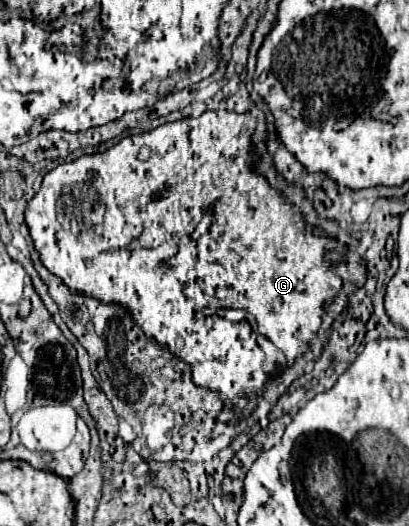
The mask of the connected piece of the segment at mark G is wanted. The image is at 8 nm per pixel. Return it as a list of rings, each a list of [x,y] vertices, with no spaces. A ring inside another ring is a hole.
[[[228,110],[218,112],[204,112],[198,118],[182,118],[178,122],[170,122],[164,126],[158,126],[148,132],[140,132],[136,136],[122,138],[116,146],[112,146],[106,152],[80,156],[74,162],[66,162],[56,166],[44,176],[42,188],[38,194],[28,202],[26,208],[26,224],[30,228],[30,236],[34,240],[34,246],[40,254],[42,264],[54,272],[68,288],[74,288],[76,292],[86,292],[88,296],[98,296],[98,300],[114,300],[122,304],[124,308],[130,308],[130,314],[134,320],[138,320],[138,326],[146,332],[146,336],[154,336],[160,344],[166,344],[170,352],[180,356],[192,366],[192,380],[198,386],[214,388],[222,394],[226,408],[220,412],[220,422],[230,422],[246,416],[250,412],[248,404],[258,398],[258,392],[262,392],[262,384],[266,384],[266,372],[262,368],[266,354],[258,346],[258,334],[268,336],[276,348],[280,348],[287,359],[297,360],[308,347],[310,340],[314,338],[316,330],[322,324],[324,314],[324,302],[330,302],[336,296],[336,290],[340,286],[340,278],[334,274],[332,266],[324,260],[327,251],[342,252],[345,245],[336,244],[336,240],[318,238],[304,232],[304,222],[300,216],[300,210],[296,206],[290,206],[284,202],[284,198],[258,174],[252,170],[252,164],[256,162],[254,152],[250,150],[250,136],[254,132],[254,118],[250,114],[236,114]],[[142,146],[150,148],[150,158],[140,160],[138,152]],[[214,204],[214,220],[208,232],[200,240],[192,240],[192,232],[196,224],[202,220],[202,214]]]

